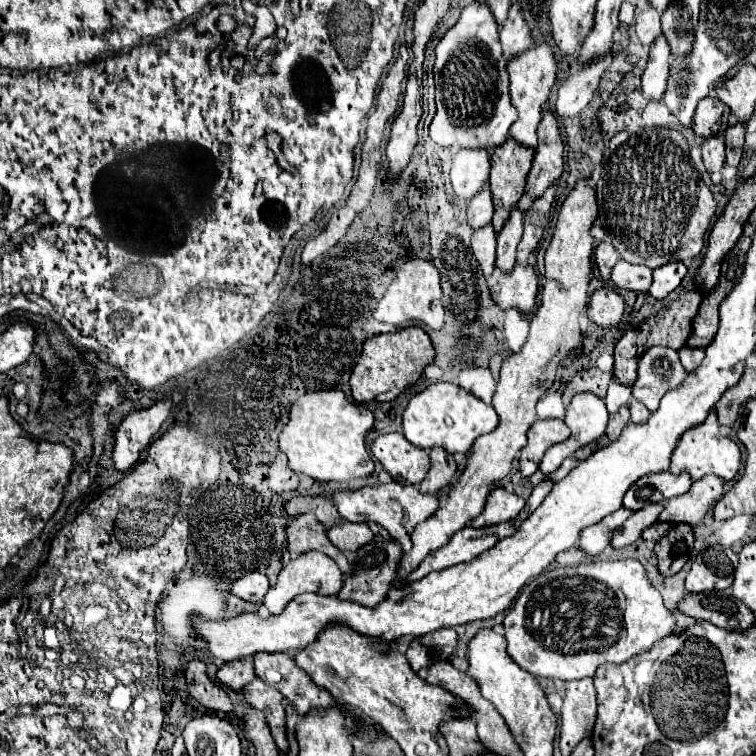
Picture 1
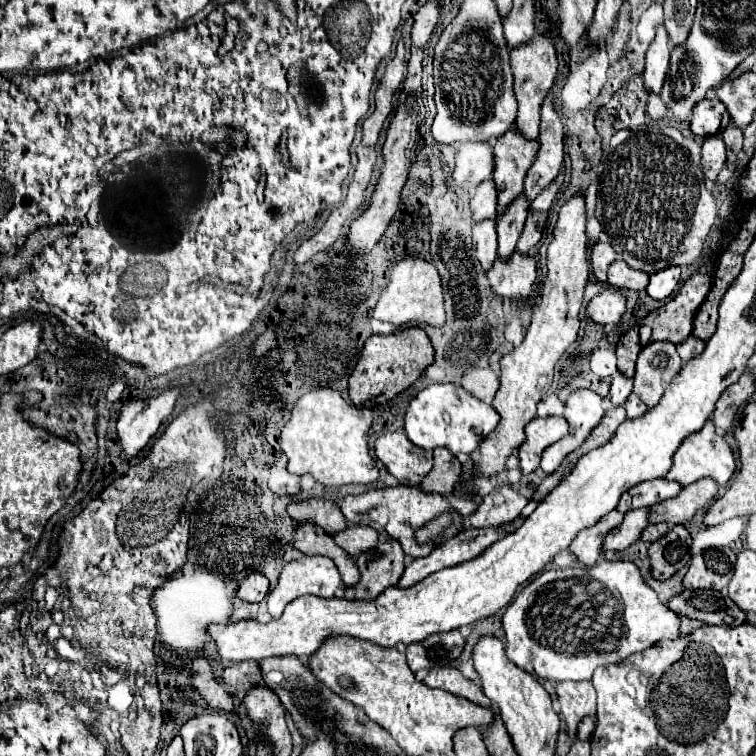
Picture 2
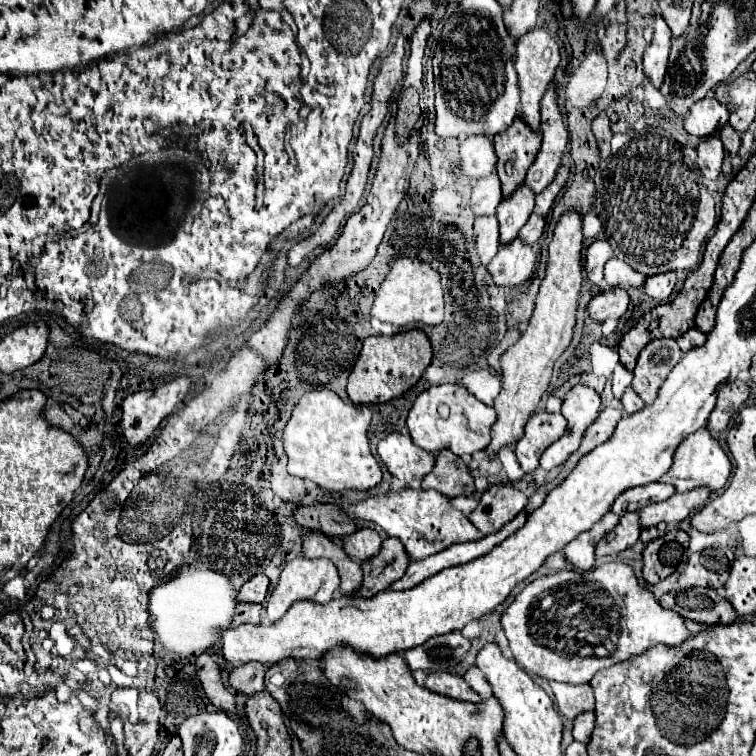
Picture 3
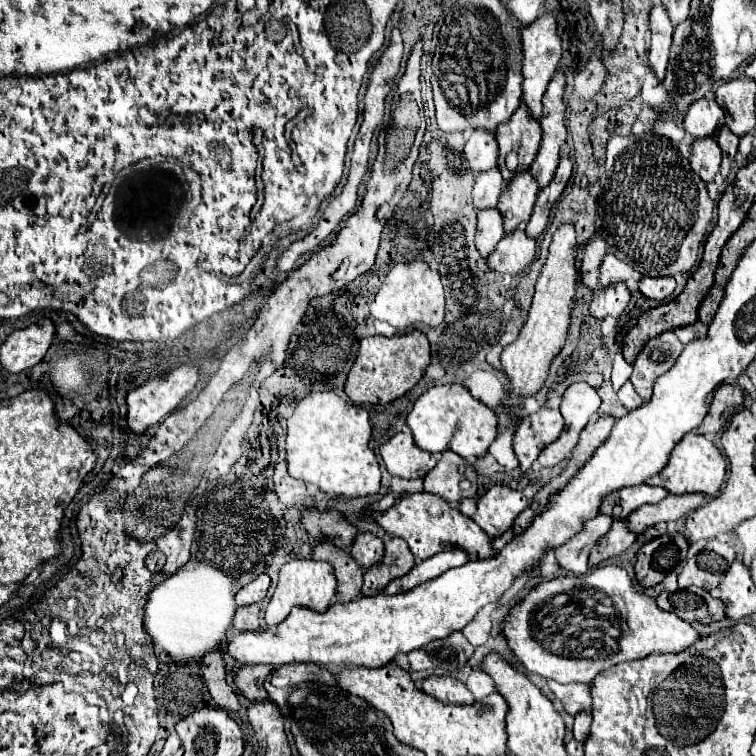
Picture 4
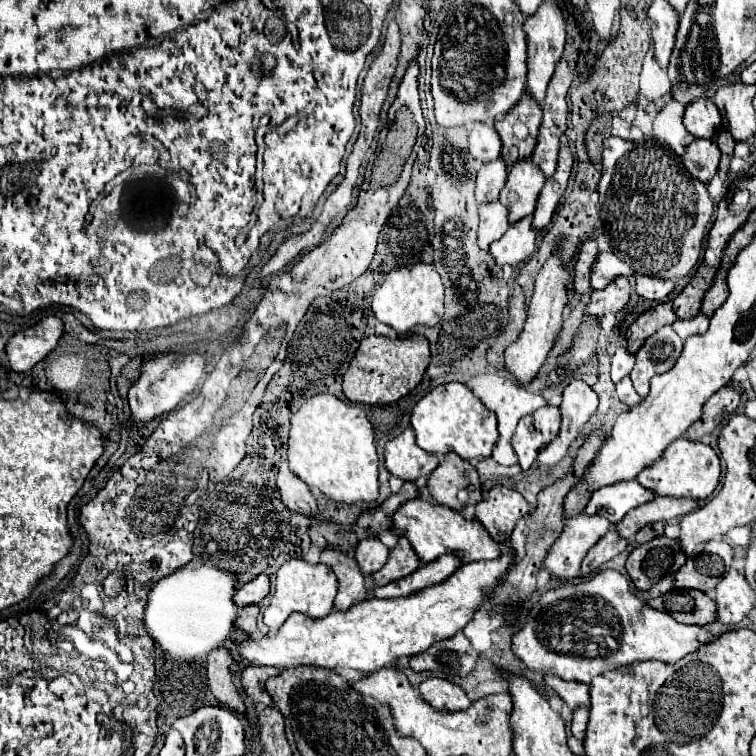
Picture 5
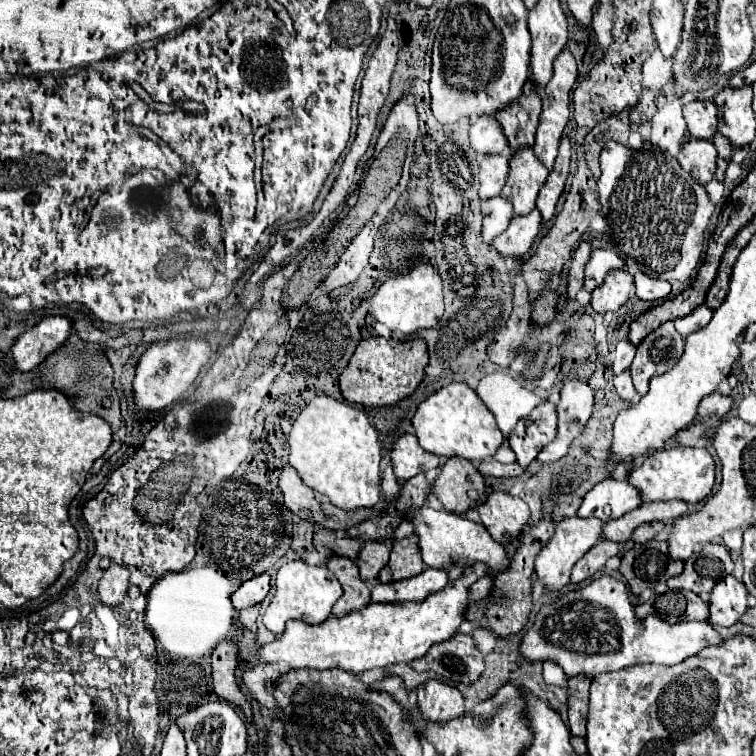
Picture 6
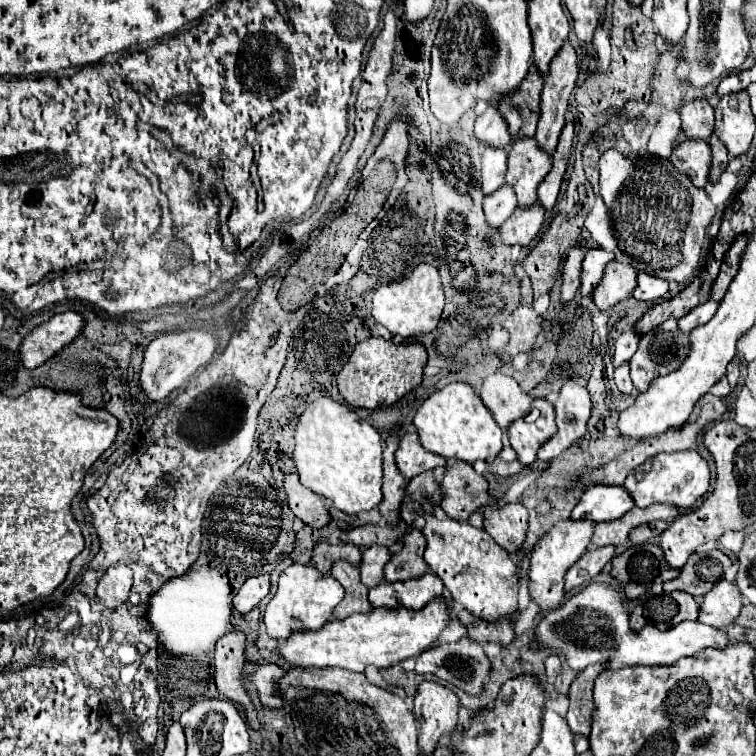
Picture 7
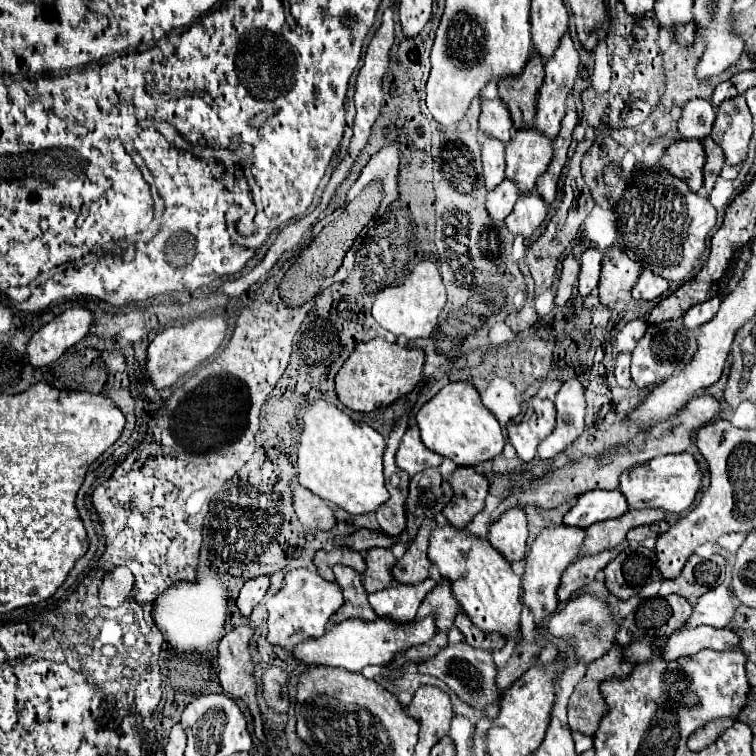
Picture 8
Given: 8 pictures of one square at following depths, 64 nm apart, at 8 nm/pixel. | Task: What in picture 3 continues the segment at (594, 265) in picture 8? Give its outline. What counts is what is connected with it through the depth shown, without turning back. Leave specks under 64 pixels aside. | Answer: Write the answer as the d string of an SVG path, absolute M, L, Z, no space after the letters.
M612 256L604 266L604 280L612 288L616 288L616 286L620 286L620 288L630 288L630 286L642 288L646 276L632 270L624 260L618 260L616 256Z

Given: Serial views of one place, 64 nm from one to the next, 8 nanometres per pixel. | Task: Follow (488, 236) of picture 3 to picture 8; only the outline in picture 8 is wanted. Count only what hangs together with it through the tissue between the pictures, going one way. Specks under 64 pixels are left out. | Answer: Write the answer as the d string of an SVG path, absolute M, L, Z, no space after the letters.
M506 178L502 184L498 184L494 190L490 190L488 192L488 202L486 202L486 208L488 208L488 214L492 216L492 220L504 220L510 212L512 212L512 208L514 208L514 204L516 204L516 200L518 200L518 188L516 188L516 182L514 180L510 180L510 178Z

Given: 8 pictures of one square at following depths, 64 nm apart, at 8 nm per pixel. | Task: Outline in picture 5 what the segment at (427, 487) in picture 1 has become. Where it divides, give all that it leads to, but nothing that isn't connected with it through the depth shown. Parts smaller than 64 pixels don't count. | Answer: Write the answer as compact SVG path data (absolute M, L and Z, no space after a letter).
M456 454L444 456L444 460L438 464L438 468L432 472L428 480L428 490L438 504L444 504L456 512L460 512L468 504L478 504L482 500L482 484L480 484L480 476L476 468Z

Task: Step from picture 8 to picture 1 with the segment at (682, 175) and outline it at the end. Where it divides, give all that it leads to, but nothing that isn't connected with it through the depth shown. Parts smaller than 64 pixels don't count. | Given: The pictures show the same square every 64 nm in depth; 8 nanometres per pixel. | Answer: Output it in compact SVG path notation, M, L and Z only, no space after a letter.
M710 136L702 144L702 162L712 178L714 184L720 184L722 180L722 166L726 162L724 156L724 138L722 136Z

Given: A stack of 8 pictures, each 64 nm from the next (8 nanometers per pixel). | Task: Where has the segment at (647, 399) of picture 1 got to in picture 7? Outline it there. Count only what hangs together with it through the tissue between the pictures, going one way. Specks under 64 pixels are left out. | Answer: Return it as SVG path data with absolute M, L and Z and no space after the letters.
M670 318L664 324L652 328L650 332L646 332L642 336L636 354L630 358L630 376L632 376L634 386L640 392L648 390L648 386L650 386L650 382L654 378L666 376L666 374L674 372L676 368L680 368L680 364L686 360L688 352L690 352L690 338L688 338L688 334L680 332L680 328L678 328L678 324L676 324L674 318Z

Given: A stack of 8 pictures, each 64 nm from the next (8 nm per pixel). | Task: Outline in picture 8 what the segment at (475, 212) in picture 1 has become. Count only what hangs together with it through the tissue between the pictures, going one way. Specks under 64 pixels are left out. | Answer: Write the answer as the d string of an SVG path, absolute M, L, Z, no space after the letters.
M488 136L482 144L482 176L486 182L486 188L496 188L506 176L504 176L504 142Z

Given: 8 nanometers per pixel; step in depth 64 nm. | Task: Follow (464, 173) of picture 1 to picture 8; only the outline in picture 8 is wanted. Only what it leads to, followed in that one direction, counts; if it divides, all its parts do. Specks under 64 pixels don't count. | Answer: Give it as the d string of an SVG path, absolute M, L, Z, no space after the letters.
M500 98L482 100L482 114L480 114L480 130L488 136L496 136L502 142L510 140L512 130L512 116L510 110L504 106Z

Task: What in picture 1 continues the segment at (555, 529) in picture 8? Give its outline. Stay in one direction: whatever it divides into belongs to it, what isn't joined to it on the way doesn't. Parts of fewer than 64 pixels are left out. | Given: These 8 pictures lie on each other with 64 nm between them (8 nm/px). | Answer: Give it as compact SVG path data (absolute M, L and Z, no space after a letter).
M620 508L612 514L608 514L604 520L600 520L598 524L594 526L588 526L582 530L580 538L578 538L578 548L594 558L598 554L602 554L606 548L608 548L608 540L610 540L610 534L620 528L620 524L624 524L624 520L632 514L632 510L626 510L626 508Z

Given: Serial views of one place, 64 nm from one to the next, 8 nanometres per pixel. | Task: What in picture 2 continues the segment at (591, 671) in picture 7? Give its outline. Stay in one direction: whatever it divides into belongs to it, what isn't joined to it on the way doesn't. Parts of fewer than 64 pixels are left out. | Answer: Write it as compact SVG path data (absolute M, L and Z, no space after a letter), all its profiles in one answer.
M584 716L584 720L580 720L578 730L576 730L576 738L578 740L590 740L594 732L594 716Z

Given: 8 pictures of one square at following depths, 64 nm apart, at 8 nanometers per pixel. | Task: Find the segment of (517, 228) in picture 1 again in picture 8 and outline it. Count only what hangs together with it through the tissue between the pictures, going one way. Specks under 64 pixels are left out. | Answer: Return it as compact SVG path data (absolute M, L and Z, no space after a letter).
M536 126L514 130L506 142L506 176L516 180L520 192L534 192L534 184L550 160L552 140Z

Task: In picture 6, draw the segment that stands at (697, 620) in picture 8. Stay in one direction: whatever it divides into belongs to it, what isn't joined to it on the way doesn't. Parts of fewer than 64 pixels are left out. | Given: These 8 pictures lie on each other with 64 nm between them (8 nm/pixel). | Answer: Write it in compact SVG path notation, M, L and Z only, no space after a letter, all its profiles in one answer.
M724 576L716 582L708 600L708 622L718 626L732 626L746 610L748 592L734 576Z

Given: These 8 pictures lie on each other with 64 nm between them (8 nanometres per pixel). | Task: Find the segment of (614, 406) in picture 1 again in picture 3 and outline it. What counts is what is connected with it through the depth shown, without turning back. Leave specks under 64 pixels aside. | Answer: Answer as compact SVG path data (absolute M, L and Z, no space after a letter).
M618 362L618 366L614 368L614 376L612 376L612 392L616 398L620 398L624 394L624 388L628 388L632 384L632 372L624 368L624 364Z

